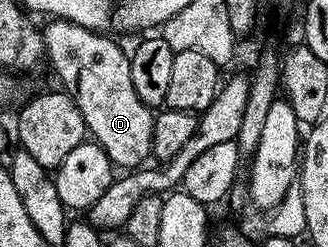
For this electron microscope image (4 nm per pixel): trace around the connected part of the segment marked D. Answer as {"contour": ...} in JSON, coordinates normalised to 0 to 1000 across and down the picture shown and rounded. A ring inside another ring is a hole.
{"contour":[[[162,73],[140,97],[146,105],[134,101],[125,121],[140,247],[155,247],[171,308],[192,328],[189,360],[226,397],[253,494],[265,506],[265,543],[326,619],[341,676],[433,676],[445,660],[436,652],[463,636],[473,462],[463,433],[442,425],[418,389],[418,356],[405,356],[405,291],[390,206],[375,206],[345,158],[326,154],[338,146],[323,134],[247,113],[247,97],[223,97],[210,81]]]}

